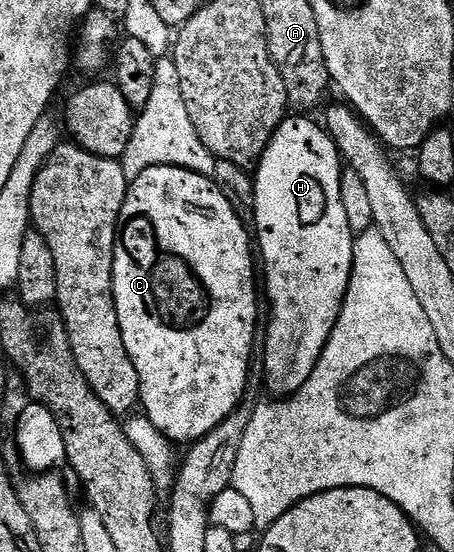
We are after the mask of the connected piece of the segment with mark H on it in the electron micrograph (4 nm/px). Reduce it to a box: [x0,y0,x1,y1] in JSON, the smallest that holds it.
[254,115,354,398]

